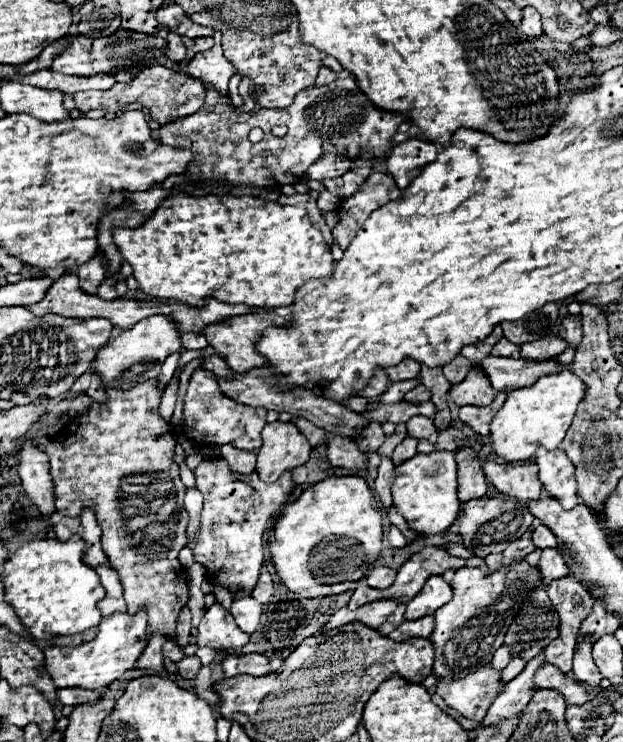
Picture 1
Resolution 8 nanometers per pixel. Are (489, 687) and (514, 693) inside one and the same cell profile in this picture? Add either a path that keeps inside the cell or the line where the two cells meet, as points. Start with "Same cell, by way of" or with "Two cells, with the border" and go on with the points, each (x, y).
Two cells, with the border (480, 722), (483, 721), (483, 718), (486, 716), (487, 710), (495, 701), (495, 698), (498, 698), (499, 694), (502, 694), (504, 692), (506, 685)

